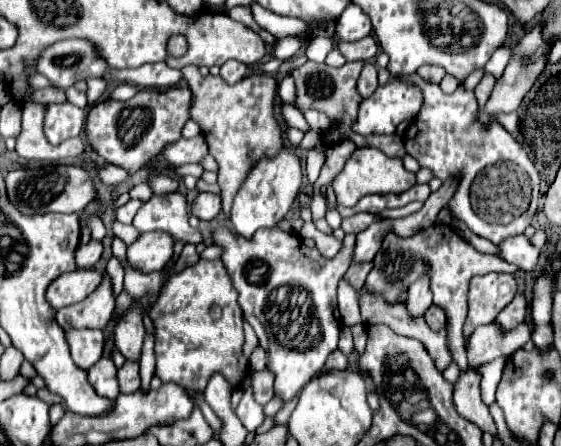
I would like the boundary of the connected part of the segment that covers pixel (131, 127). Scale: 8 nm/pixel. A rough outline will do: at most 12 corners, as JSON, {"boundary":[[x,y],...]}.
{"boundary":[[187,86],[97,102],[91,148],[135,174],[189,120]]}

